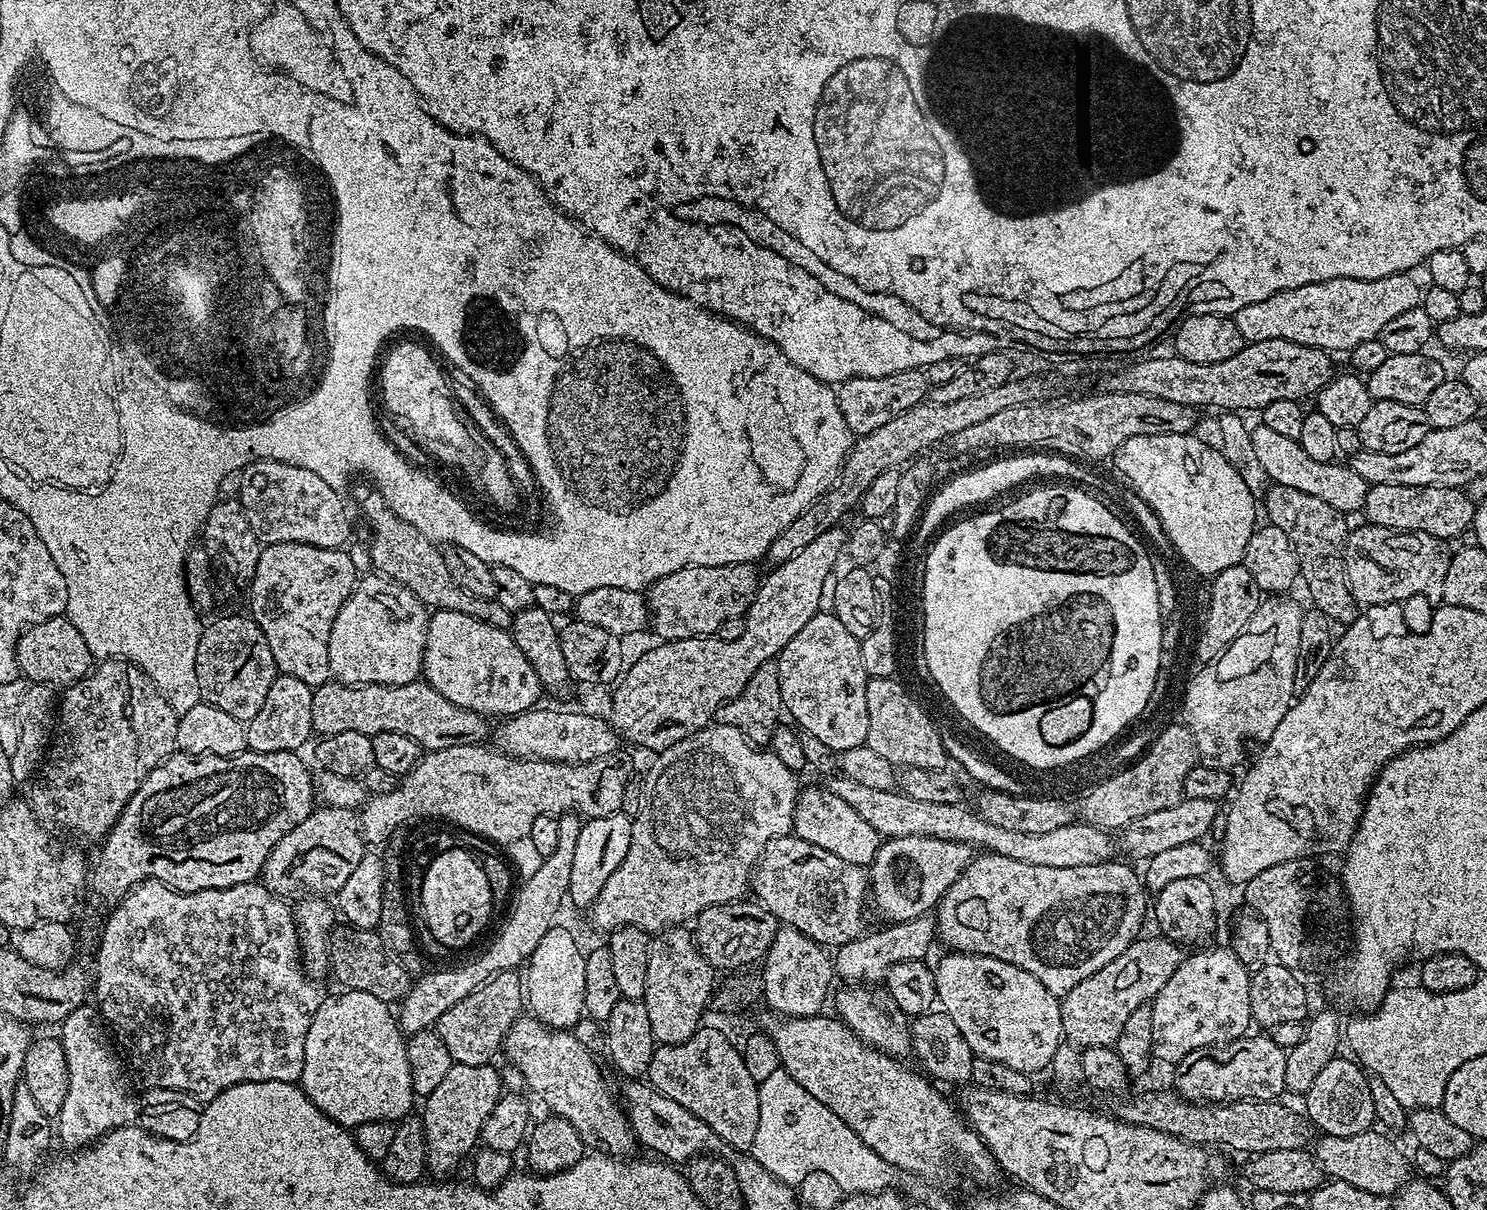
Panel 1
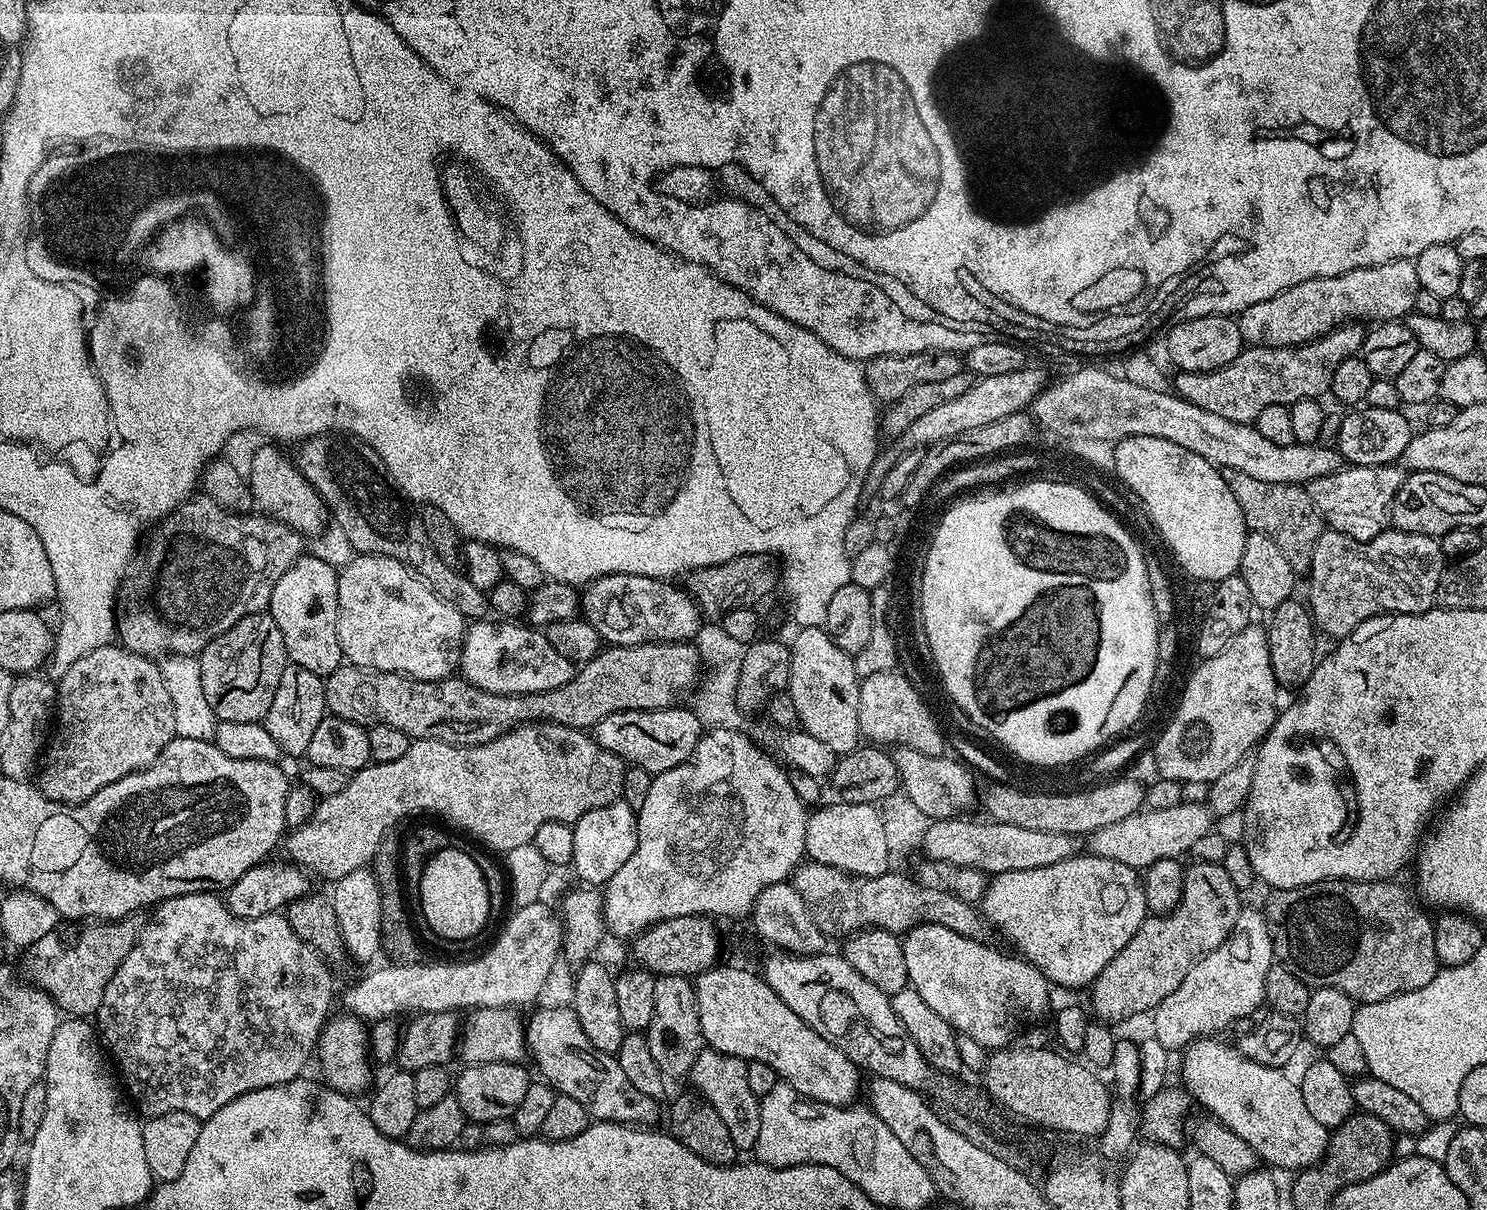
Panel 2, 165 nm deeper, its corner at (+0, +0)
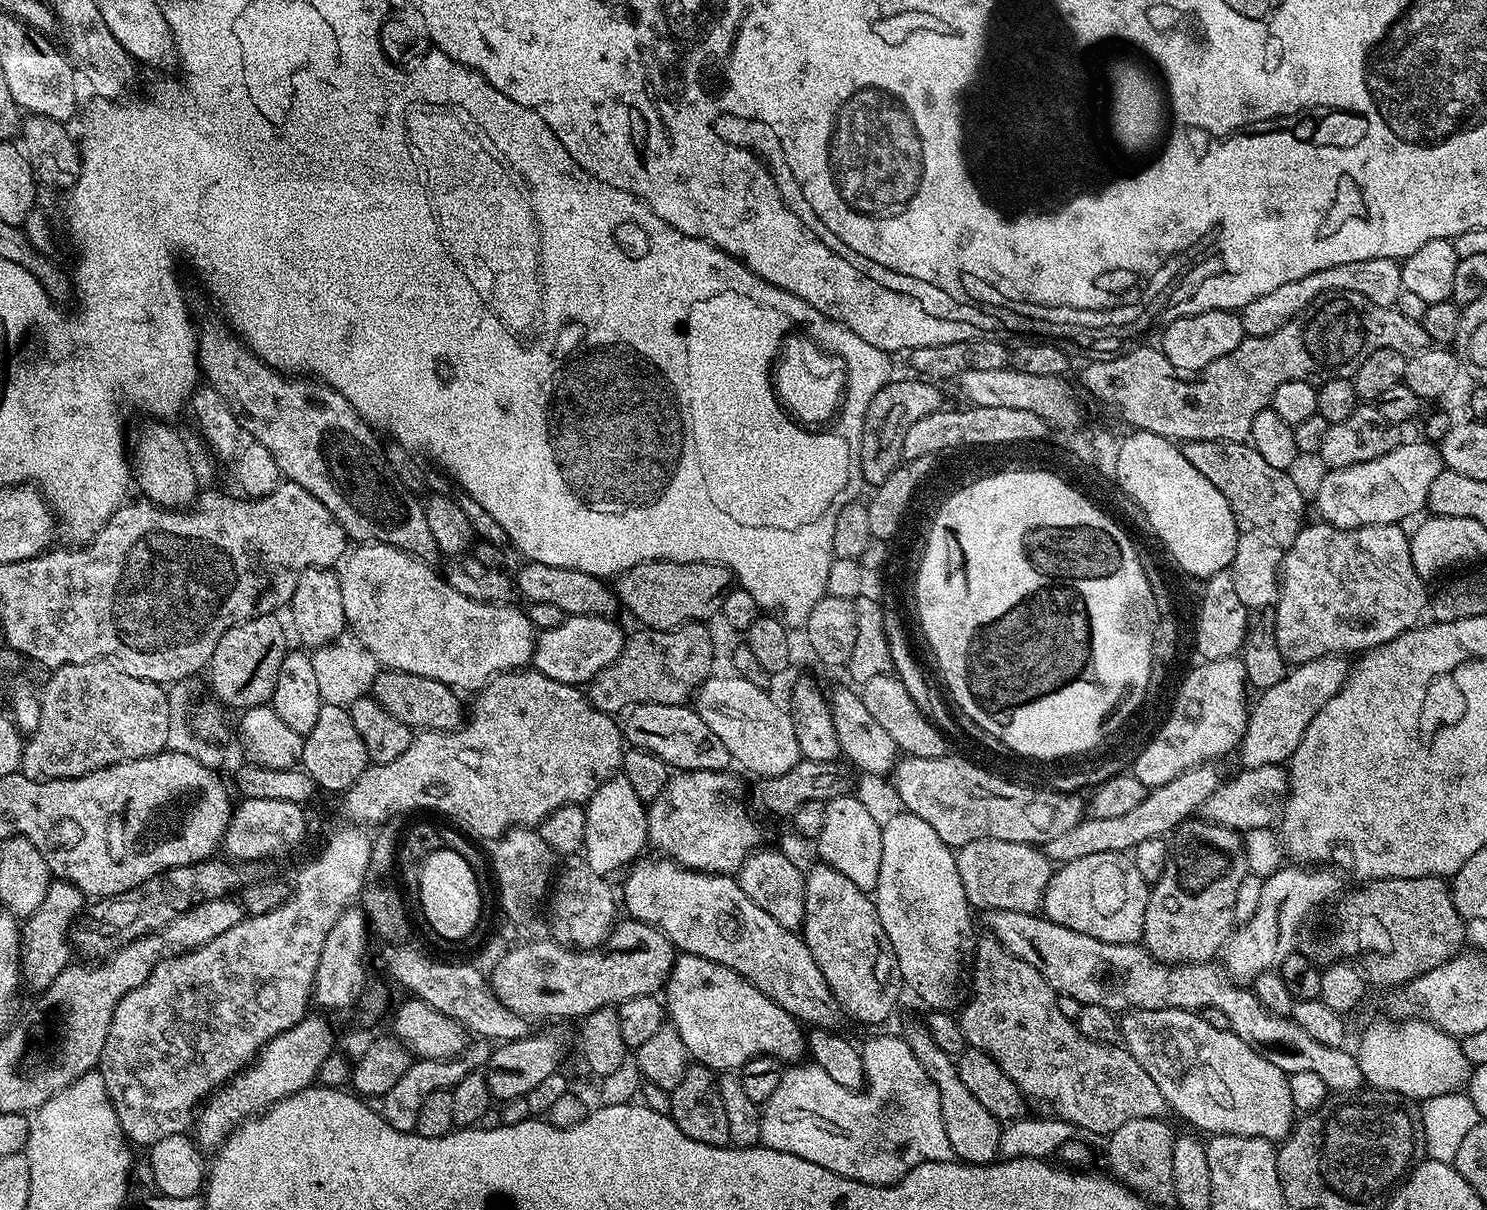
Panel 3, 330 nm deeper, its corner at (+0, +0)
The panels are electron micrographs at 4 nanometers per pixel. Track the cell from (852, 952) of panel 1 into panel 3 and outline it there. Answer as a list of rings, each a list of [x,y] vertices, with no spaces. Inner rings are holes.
[[[982,838],[962,846],[956,852],[956,865],[958,878],[962,878],[962,890],[966,890],[968,903],[976,910],[1039,913],[1054,871],[1047,851],[1037,845],[1002,842],[994,838]]]

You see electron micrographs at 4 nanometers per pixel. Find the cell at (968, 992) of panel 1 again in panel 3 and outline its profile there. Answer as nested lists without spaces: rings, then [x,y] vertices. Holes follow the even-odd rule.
[[[907,810],[893,813],[883,821],[882,828],[882,867],[878,869],[878,886],[874,893],[876,901],[876,909],[878,910],[878,918],[882,922],[882,930],[886,930],[886,938],[890,938],[890,946],[894,946],[894,954],[898,958],[898,966],[900,967],[900,979],[905,985],[912,987],[912,992],[927,1007],[932,1010],[948,1010],[953,1006],[956,995],[960,992],[960,979],[966,976],[966,961],[969,959],[970,953],[974,948],[974,935],[972,936],[972,915],[974,909],[968,903],[966,898],[966,890],[962,890],[962,878],[958,878],[958,866],[956,865],[956,852],[946,842],[942,842],[942,838],[938,838],[938,833],[930,826],[928,822],[918,818],[912,812]]]

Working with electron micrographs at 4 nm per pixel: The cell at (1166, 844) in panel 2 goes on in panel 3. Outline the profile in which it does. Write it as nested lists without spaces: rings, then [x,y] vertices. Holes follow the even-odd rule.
[[[1279,764],[1244,768],[1233,780],[1225,779],[1218,790],[1206,798],[1202,809],[1203,819],[1241,834],[1259,828],[1271,828],[1279,821],[1288,800],[1288,782],[1288,773]]]

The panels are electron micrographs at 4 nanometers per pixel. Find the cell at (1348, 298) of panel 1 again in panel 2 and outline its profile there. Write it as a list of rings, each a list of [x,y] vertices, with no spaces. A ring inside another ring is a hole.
[[[1391,260],[1373,268],[1346,270],[1346,274],[1298,282],[1298,286],[1290,286],[1274,294],[1274,298],[1266,298],[1266,302],[1254,302],[1254,306],[1246,306],[1246,310],[1235,317],[1235,321],[1245,345],[1253,348],[1293,348],[1296,344],[1308,344],[1317,340],[1333,328],[1349,322],[1399,321],[1415,309],[1420,290],[1416,261]]]

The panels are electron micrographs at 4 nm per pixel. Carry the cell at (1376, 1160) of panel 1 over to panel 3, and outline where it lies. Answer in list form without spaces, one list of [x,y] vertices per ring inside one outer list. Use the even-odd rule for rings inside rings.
[[[1134,1008],[1123,1013],[1119,1021],[1123,1047],[1134,1054],[1134,1058],[1138,1058],[1138,1066],[1154,1078],[1169,1109],[1177,1112],[1186,1123],[1201,1128],[1196,1130],[1221,1136],[1257,1136],[1273,1142],[1283,1141],[1292,1131],[1298,1113],[1290,1098],[1289,1073],[1278,1070],[1274,1062],[1266,1062],[1262,1054],[1246,1046],[1246,1042],[1242,1042],[1242,1038],[1232,1031],[1214,1030],[1210,1022],[1187,1008]]]

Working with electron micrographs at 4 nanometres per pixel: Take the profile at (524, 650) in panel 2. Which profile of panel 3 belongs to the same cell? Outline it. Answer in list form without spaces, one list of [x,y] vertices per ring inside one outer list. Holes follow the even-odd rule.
[[[565,616],[561,624],[537,635],[531,667],[554,682],[587,685],[622,654],[626,632],[616,622],[607,616]]]

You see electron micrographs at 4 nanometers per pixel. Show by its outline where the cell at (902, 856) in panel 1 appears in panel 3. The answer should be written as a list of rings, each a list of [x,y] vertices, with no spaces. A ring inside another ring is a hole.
[[[1209,762],[1178,774],[1178,778],[1166,782],[1166,786],[1151,789],[1148,796],[1142,798],[1142,803],[1118,818],[1094,818],[1089,815],[1080,820],[1078,826],[1064,831],[1059,838],[1054,838],[1046,845],[1049,860],[1062,865],[1074,862],[1074,858],[1086,858],[1090,854],[1128,854],[1138,846],[1138,842],[1146,842],[1146,838],[1167,837],[1185,820],[1195,817],[1203,809],[1206,798],[1218,790],[1222,775],[1216,767],[1215,763]]]

